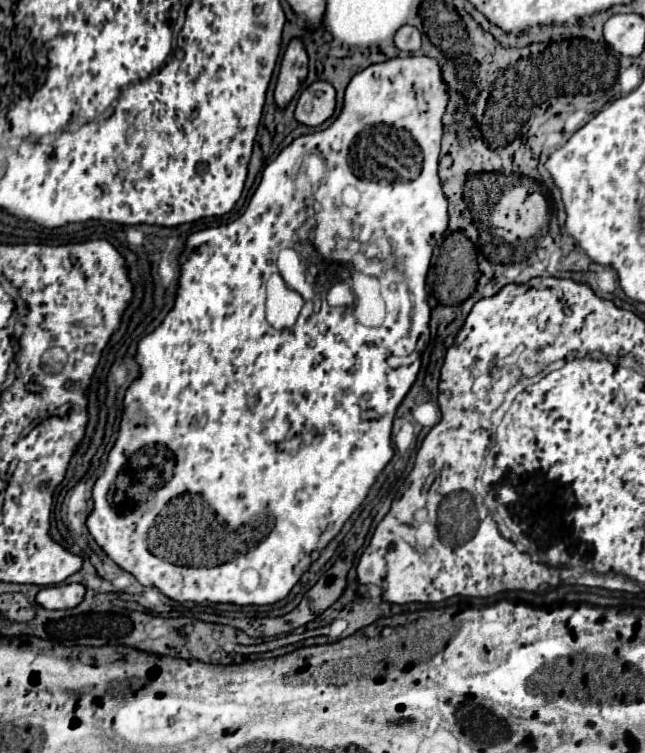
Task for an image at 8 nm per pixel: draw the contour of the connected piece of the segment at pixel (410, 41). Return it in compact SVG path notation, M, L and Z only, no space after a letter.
M405 25L395 33L395 45L401 51L417 51L421 47L421 33L417 27Z

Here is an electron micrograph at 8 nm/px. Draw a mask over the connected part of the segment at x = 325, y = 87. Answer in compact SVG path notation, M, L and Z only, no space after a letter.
M327 81L311 83L297 99L295 119L303 125L317 127L325 123L335 111L335 89Z

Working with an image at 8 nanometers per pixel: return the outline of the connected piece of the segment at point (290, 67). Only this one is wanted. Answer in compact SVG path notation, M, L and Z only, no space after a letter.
M291 39L291 43L287 45L283 59L281 59L281 67L279 67L279 77L277 77L277 87L275 87L275 101L279 107L285 107L293 95L297 93L297 89L301 87L301 83L307 77L307 51L303 47L301 39Z

